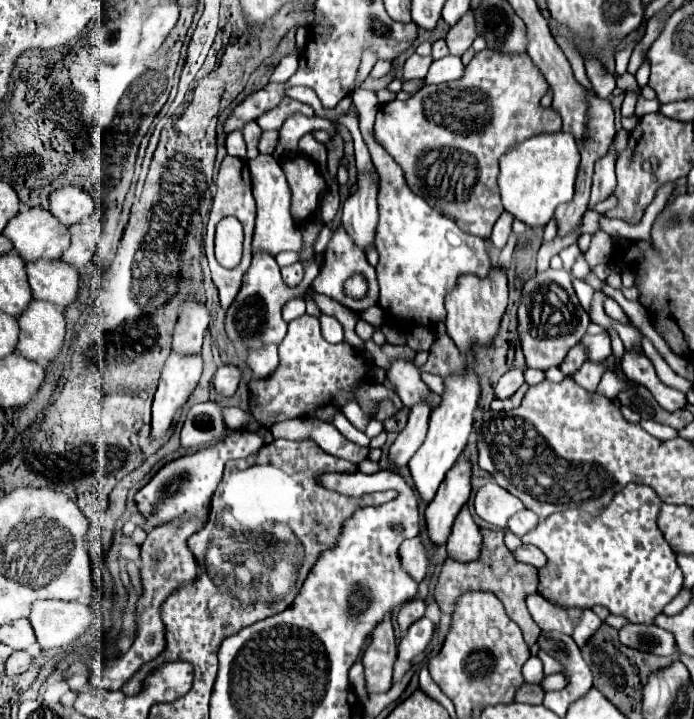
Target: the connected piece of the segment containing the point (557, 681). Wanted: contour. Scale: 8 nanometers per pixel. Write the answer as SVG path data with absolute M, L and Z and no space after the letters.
M550 674L550 676L546 676L542 680L540 686L544 690L562 690L562 688L566 688L566 684L568 684L568 676L564 676L564 674Z

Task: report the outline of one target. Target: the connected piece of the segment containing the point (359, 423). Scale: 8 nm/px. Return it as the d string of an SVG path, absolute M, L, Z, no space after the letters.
M348 400L348 402L342 406L342 414L344 414L358 430L364 430L366 424L368 424L368 418L362 414L358 402L354 402L354 400Z

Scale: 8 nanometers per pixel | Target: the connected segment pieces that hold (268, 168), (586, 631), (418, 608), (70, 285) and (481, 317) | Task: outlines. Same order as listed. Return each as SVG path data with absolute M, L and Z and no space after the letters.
M258 154L256 158L248 160L248 168L252 176L252 192L258 206L252 252L268 252L272 256L284 250L300 252L303 248L303 237L300 236L300 228L290 216L290 188L278 160L272 154Z
M582 608L582 614L580 614L580 620L578 620L576 628L574 628L572 638L576 640L578 646L582 646L588 640L588 636L592 636L596 626L600 626L600 624L602 624L602 620L590 608Z
M410 600L408 604L404 604L402 610L400 610L400 614L398 614L400 630L406 632L416 620L420 620L424 616L424 610L426 610L424 600Z
M38 260L26 264L28 282L34 300L46 300L60 308L70 306L78 298L78 272L60 260Z
M492 266L486 278L476 274L462 274L456 280L454 290L446 294L446 332L460 350L470 350L474 344L490 344L500 328L500 318L508 304L508 280L506 270Z

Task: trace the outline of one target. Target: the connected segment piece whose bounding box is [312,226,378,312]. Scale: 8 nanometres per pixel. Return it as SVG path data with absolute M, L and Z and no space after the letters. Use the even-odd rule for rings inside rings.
M338 226L338 228L334 230L334 236L332 236L332 240L330 240L326 252L324 252L324 266L322 266L322 270L320 270L318 276L313 280L312 288L314 288L318 294L326 294L328 298L332 298L332 300L340 302L342 306L346 306L346 308L350 308L356 312L362 312L374 306L374 304L378 304L376 272L374 272L374 268L368 264L364 252L356 252L356 248L352 248L352 240L348 240L348 236L346 236L346 232L344 232L342 226ZM354 274L362 274L362 276L366 278L366 282L368 282L368 292L366 292L366 296L360 298L360 300L346 296L343 288L344 284L346 284L346 280L352 278Z

